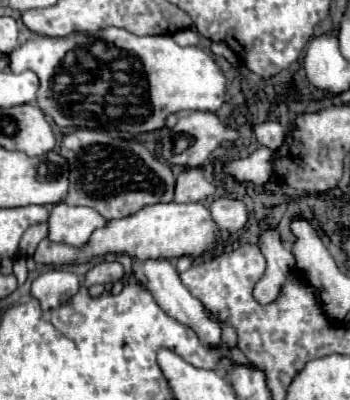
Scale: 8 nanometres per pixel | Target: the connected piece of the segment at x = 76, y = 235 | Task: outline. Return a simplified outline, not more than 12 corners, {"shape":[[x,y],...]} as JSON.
{"shape":[[51,206],[49,240],[83,246],[105,218],[91,208]]}

